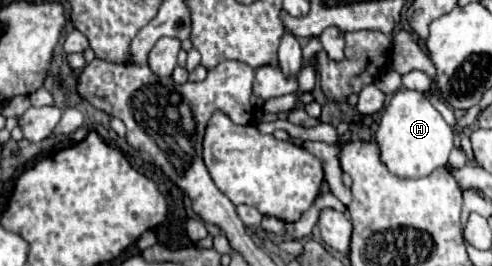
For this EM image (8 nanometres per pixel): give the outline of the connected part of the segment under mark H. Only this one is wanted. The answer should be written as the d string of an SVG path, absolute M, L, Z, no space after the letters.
M401 88L393 94L389 106L383 110L375 140L381 148L383 162L395 176L427 176L435 168L447 164L449 152L453 148L453 128L443 120L435 106L425 98L425 94L409 88Z

